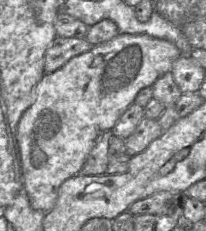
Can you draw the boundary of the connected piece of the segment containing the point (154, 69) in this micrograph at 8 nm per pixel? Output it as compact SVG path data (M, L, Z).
M119 33L90 51L71 58L57 71L45 73L36 86L34 102L21 116L16 130L23 191L34 209L45 213L53 209L61 185L80 172L100 135L113 129L121 115L135 102L141 89L152 87L162 75L171 72L174 61L180 56L178 47L168 40L146 34Z

